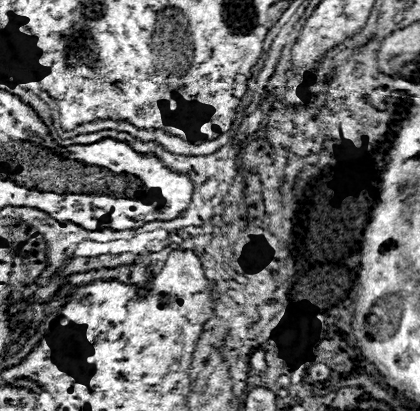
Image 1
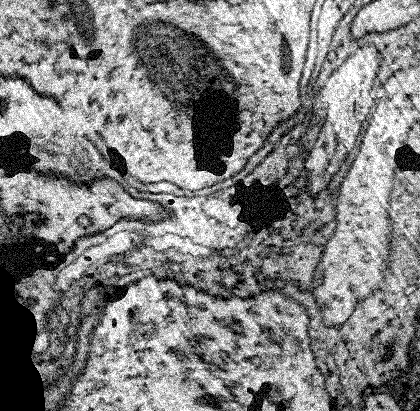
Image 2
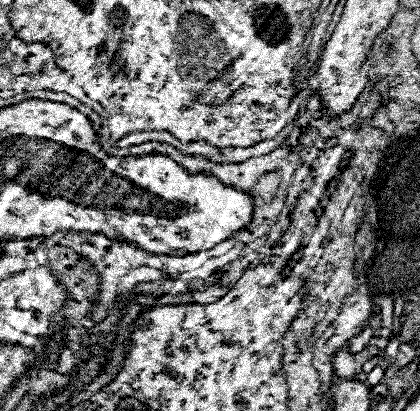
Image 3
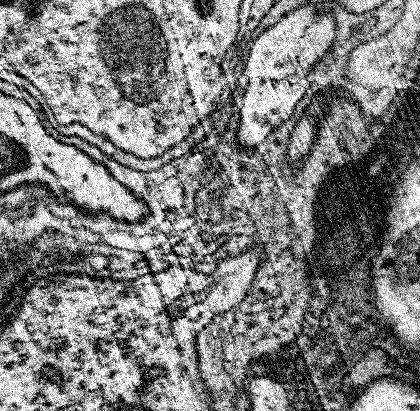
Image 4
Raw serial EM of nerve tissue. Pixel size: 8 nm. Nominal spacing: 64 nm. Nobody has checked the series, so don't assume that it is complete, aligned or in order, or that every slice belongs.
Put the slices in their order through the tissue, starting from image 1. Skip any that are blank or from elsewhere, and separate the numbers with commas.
1, 3, 4, 2

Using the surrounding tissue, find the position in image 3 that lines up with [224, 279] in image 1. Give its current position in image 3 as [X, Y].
[300, 277]

